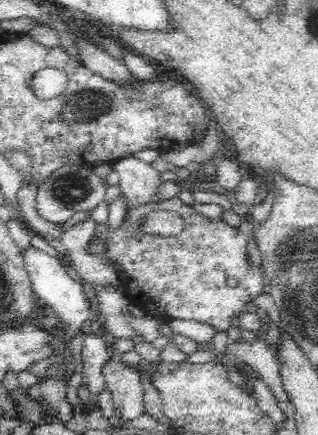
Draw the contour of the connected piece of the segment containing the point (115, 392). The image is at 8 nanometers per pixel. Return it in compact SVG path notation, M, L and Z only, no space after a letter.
M113 356L102 369L105 388L111 392L120 418L139 418L143 414L143 386L138 369L125 366Z

